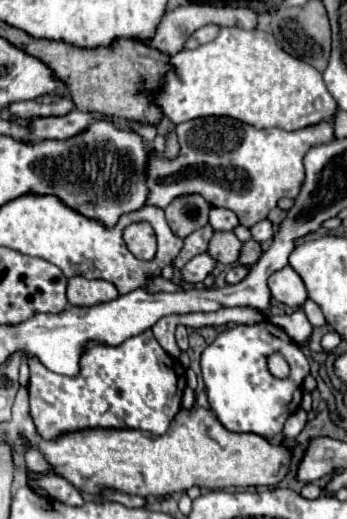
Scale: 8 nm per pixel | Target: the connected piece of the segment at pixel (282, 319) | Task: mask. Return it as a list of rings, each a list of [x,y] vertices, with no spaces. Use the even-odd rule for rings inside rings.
[[[297,309],[291,315],[273,315],[273,317],[269,317],[269,321],[279,325],[295,343],[297,343],[297,337],[309,337],[313,331],[301,309]]]

